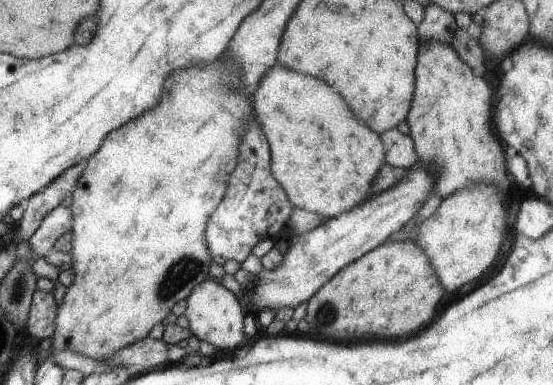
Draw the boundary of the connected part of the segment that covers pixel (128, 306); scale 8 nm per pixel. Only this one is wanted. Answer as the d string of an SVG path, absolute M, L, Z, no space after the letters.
M221 55L208 65L195 65L182 71L171 71L168 79L165 79L167 87L164 88L165 92L162 94L160 103L109 132L97 152L94 152L85 162L77 186L72 192L73 204L69 207L73 215L71 232L74 245L71 252L74 261L71 265L74 268L74 281L67 286L63 302L56 310L56 325L51 347L53 350L61 351L70 348L93 360L104 362L125 345L147 337L151 328L163 321L176 302L186 299L196 286L211 278L210 268L214 256L206 243L206 224L225 196L230 176L238 163L242 135L246 133L250 121L254 118L252 98L250 99L238 89L238 74L231 72L225 55Z

